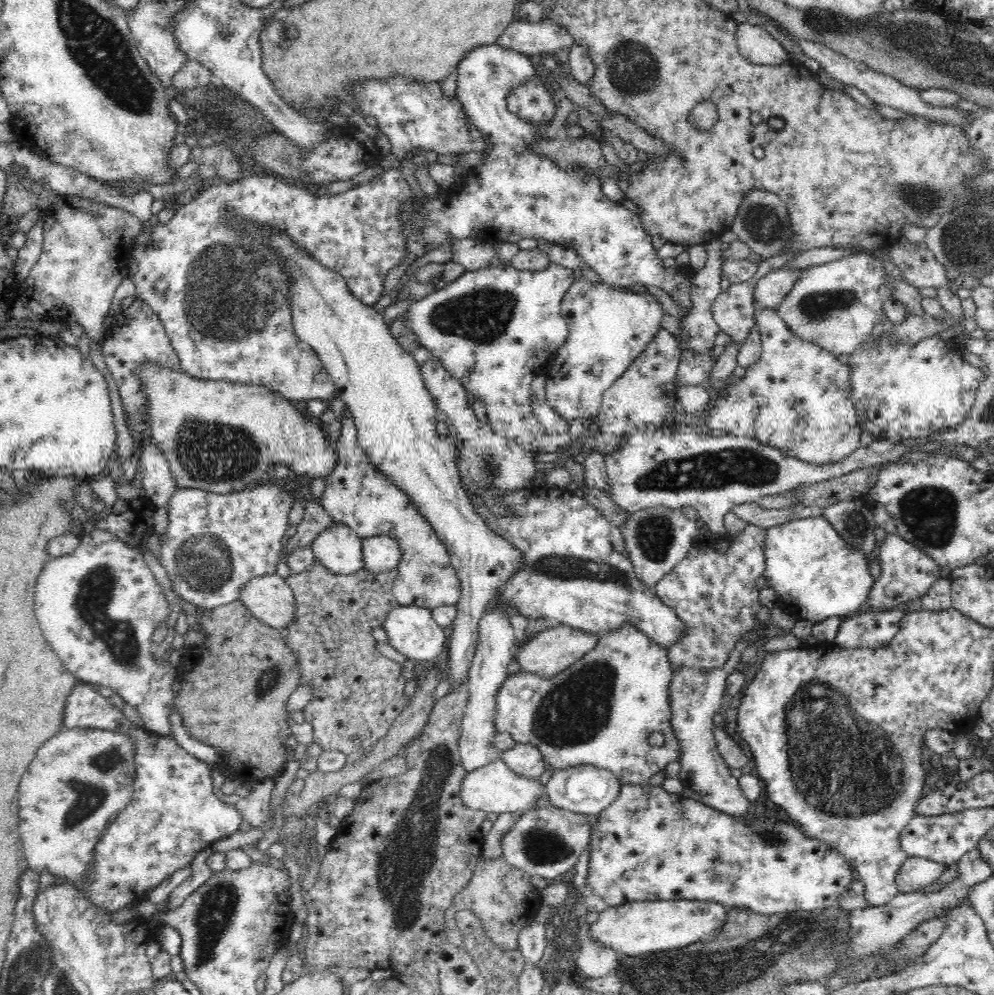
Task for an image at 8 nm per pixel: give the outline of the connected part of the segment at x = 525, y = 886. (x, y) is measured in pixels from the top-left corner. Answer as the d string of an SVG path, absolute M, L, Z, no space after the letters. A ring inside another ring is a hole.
M503 856L482 858L475 866L470 882L453 898L450 910L446 909L446 924L450 928L450 922L454 922L454 914L459 910L470 909L480 918L486 935L495 945L504 950L518 951L520 932L534 923L542 905L540 893L532 885L528 873L508 864Z

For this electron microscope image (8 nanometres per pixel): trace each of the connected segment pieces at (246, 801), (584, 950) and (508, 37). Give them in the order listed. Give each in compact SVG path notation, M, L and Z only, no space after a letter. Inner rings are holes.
M267 778L266 780L253 782L253 788L250 790L250 794L247 797L240 797L233 793L232 795L224 795L220 789L215 790L216 796L226 802L230 806L236 807L240 813L242 813L242 820L246 820L253 827L260 827L264 822L271 820L273 826L273 818L270 814L270 796L272 790L274 790L276 779Z
M584 916L577 920L576 938L581 941L579 955L575 960L580 975L587 978L600 978L617 970L620 954L589 937L589 924Z
M517 16L500 34L497 43L502 48L537 58L541 55L556 57L560 48L572 48L574 39L566 27L548 18L530 22Z

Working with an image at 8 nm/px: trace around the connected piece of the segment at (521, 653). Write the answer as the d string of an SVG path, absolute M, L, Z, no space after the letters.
M556 624L544 632L534 634L530 640L524 640L522 644L512 648L514 651L513 659L518 661L523 673L536 674L541 678L550 679L561 674L586 654L589 654L600 639L600 637L590 635L582 630Z

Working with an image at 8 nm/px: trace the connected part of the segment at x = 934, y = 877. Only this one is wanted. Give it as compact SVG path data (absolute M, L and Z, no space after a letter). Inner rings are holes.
M908 857L898 872L898 892L925 892L924 886L938 882L944 870L946 866L932 860Z

